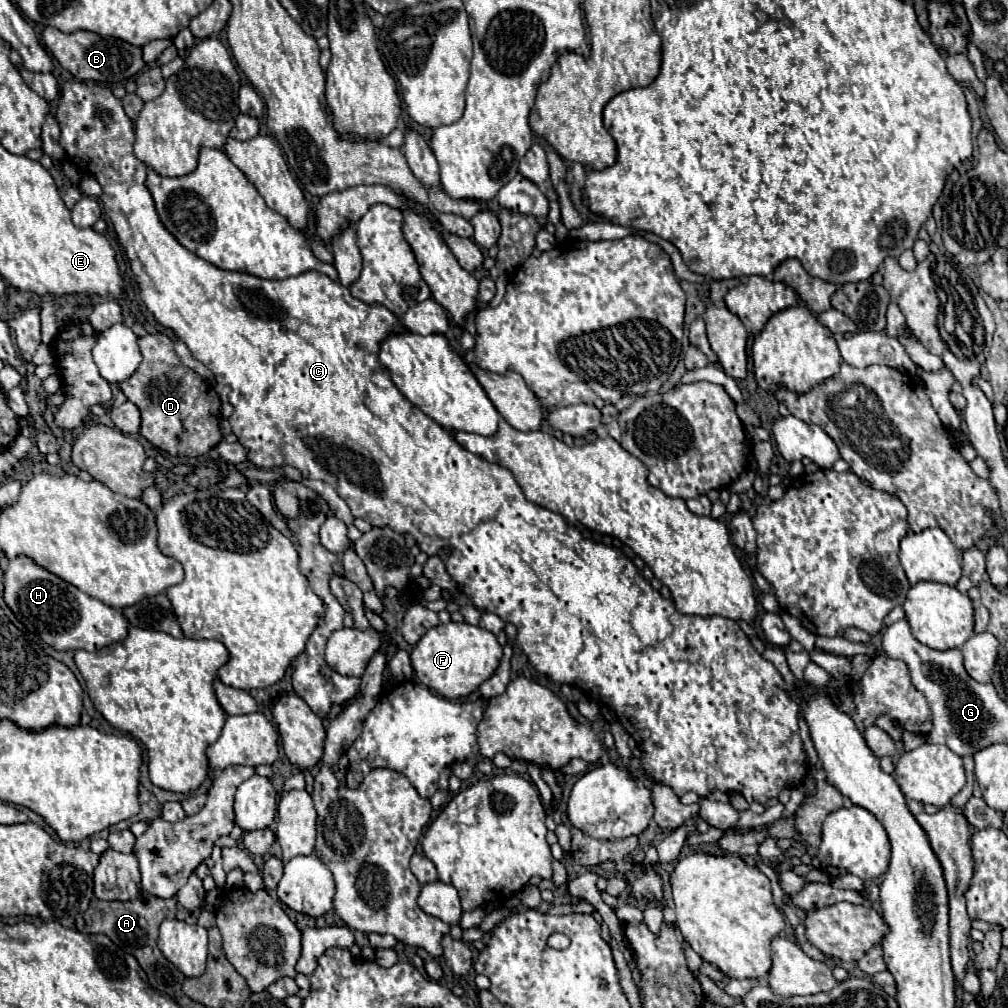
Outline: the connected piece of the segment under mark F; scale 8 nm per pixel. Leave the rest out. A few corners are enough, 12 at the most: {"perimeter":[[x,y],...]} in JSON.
{"perimeter":[[467,622],[411,650],[417,680],[449,700],[495,674],[503,648]]}

